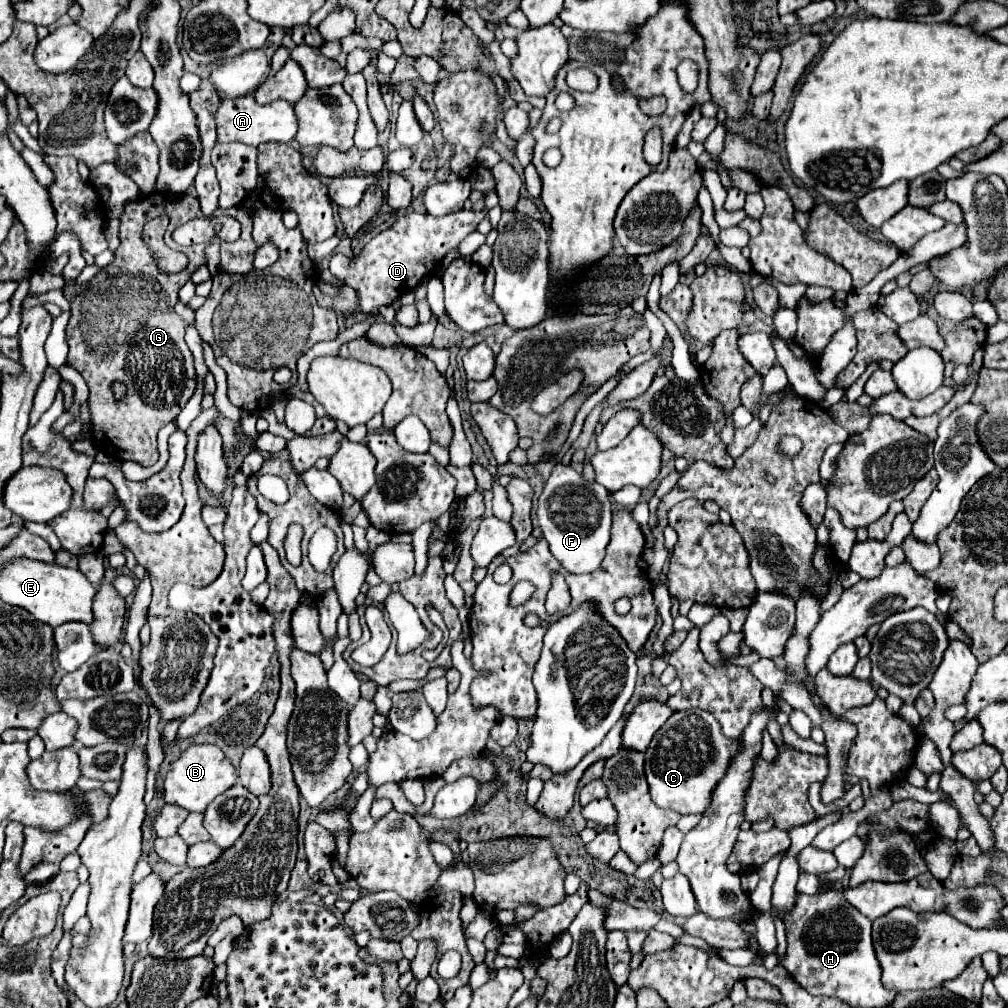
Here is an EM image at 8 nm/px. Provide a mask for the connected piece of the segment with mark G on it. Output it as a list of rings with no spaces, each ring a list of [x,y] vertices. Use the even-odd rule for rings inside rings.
[[[153,192],[139,202],[131,202],[125,206],[121,214],[121,228],[119,228],[119,248],[115,250],[115,258],[111,264],[99,270],[87,284],[63,286],[63,294],[71,302],[71,318],[67,324],[67,344],[69,356],[67,364],[85,378],[89,386],[89,410],[91,410],[91,434],[93,442],[99,450],[115,460],[131,460],[141,466],[153,466],[159,458],[157,452],[157,432],[171,420],[177,418],[181,408],[189,402],[197,388],[197,374],[195,374],[195,360],[185,344],[185,330],[181,324],[179,314],[175,312],[175,304],[179,302],[179,288],[191,278],[191,274],[200,266],[199,256],[193,260],[197,264],[188,266],[179,274],[161,274],[151,258],[149,246],[141,240],[141,230],[147,220],[157,218],[165,210],[179,210],[179,208],[199,208],[199,200],[185,196],[181,200],[167,202],[163,194]],[[115,380],[125,382],[127,398],[123,402],[113,400],[111,384]]]

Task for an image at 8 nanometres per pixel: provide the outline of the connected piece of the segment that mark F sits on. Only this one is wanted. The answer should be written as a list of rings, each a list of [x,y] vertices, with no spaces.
[[[561,462],[553,468],[537,504],[537,520],[551,554],[569,572],[593,572],[599,568],[611,530],[611,500],[607,488],[587,482],[575,468]]]

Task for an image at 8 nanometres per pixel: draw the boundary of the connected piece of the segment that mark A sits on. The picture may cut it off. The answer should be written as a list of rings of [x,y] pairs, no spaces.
[[[247,94],[243,98],[221,100],[215,120],[217,120],[217,142],[221,144],[223,142],[243,142],[249,146],[257,146],[263,142],[291,142],[297,132],[293,104],[279,100],[279,102],[259,106],[253,94]]]

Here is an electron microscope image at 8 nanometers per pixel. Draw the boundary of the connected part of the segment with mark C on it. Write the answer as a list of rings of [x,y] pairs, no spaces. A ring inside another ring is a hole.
[[[701,708],[681,710],[675,712],[653,736],[647,752],[645,752],[645,776],[647,784],[651,788],[651,800],[659,808],[671,808],[679,814],[699,814],[707,808],[707,800],[711,800],[711,788],[723,778],[723,772],[727,770],[727,764],[731,762],[731,756],[739,752],[739,740],[727,740],[727,738],[715,738],[715,716]]]

